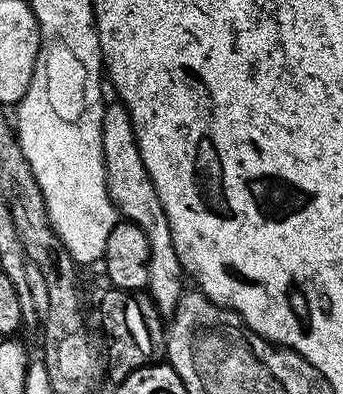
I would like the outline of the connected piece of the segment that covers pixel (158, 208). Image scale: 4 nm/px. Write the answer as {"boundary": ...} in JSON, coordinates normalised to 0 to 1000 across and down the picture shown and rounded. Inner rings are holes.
{"boundary":[[[338,254],[303,272],[303,332],[297,335],[297,386],[303,388],[303,424],[315,439],[315,495],[335,518],[347,551],[364,563],[385,563],[426,594],[437,614],[437,701],[431,703],[429,744],[443,746],[443,766],[481,802],[513,792],[513,774],[542,734],[542,706],[525,680],[519,640],[507,640],[507,609],[496,589],[496,569],[484,558],[484,538],[472,528],[472,508],[461,508],[461,487],[426,437],[426,416],[414,416],[414,386],[402,386],[397,338],[362,261]]]}

